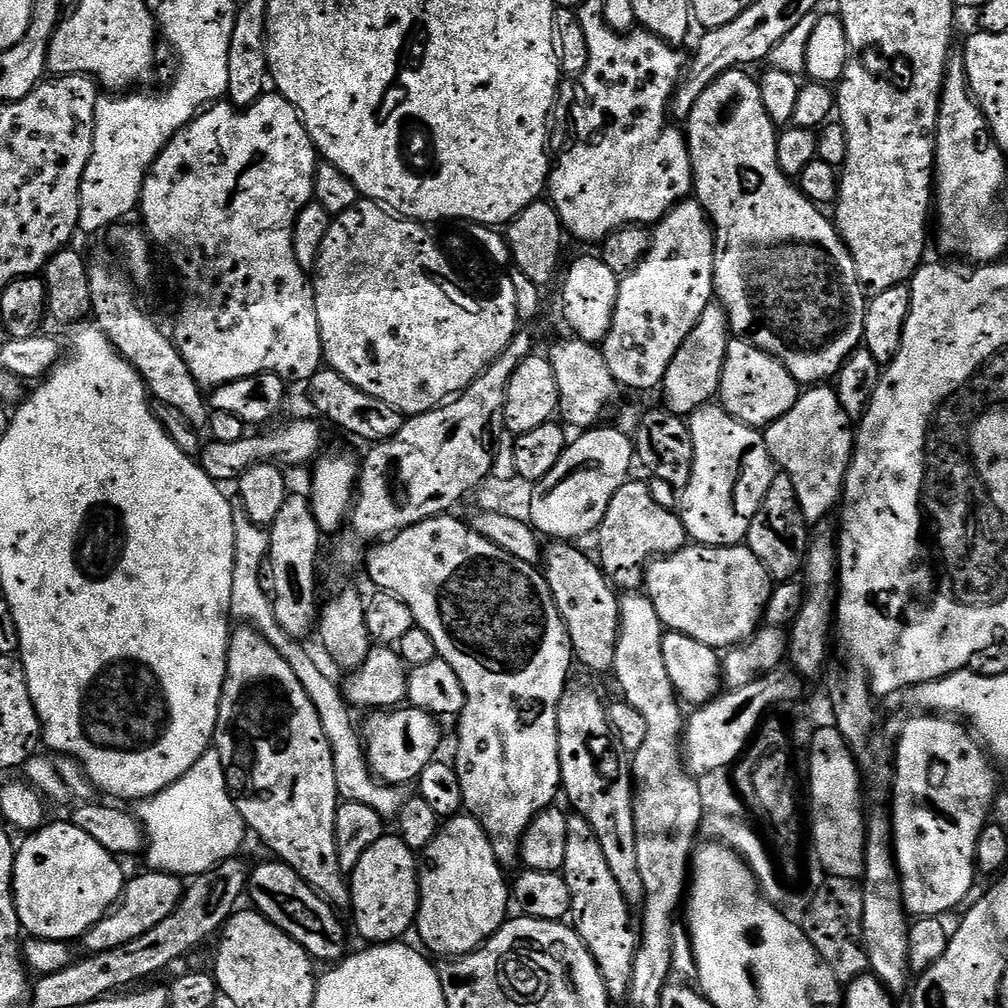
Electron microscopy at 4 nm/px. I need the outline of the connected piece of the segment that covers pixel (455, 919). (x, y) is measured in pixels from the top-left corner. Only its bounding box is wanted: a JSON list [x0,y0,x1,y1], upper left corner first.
[414,814,510,958]

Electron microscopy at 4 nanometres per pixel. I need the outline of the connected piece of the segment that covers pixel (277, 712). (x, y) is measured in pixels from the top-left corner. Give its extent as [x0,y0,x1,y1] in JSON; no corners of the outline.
[214,627,352,909]

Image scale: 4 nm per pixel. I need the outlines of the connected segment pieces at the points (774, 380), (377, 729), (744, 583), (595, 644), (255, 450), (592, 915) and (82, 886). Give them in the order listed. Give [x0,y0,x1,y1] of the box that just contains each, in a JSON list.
[[718,338,801,430],[362,706,440,786],[642,546,774,650],[542,542,618,673],[198,420,324,482],[562,822,634,997],[12,822,126,942]]

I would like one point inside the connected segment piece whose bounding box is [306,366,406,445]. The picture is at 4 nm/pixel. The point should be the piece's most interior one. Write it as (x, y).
(346, 407)

